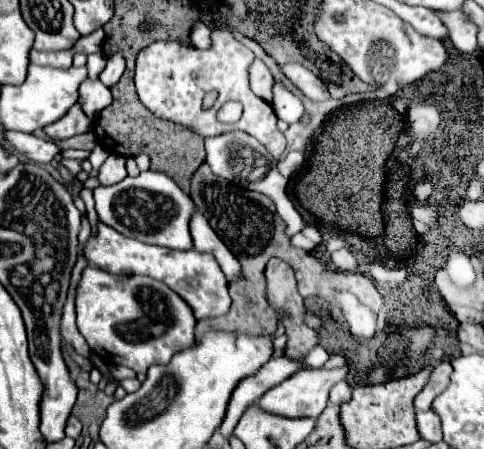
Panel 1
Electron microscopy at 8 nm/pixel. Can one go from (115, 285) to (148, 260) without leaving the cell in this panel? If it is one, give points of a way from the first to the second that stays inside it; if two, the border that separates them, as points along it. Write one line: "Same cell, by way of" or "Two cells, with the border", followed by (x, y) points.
Two cells, with the border (89, 265), (97, 266), (112, 274), (144, 275), (161, 280), (185, 299), (192, 307), (197, 321)

